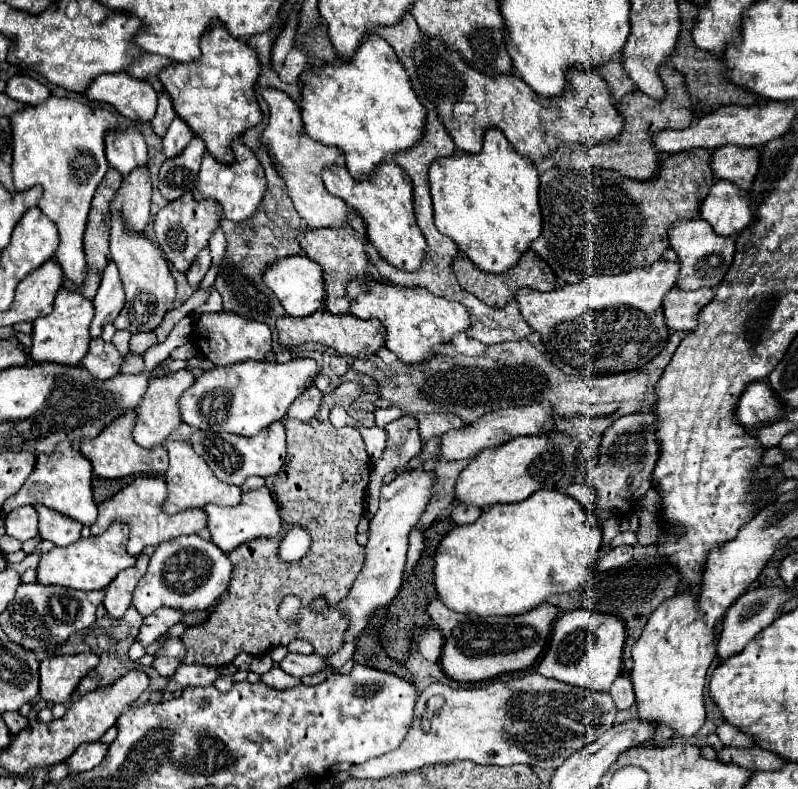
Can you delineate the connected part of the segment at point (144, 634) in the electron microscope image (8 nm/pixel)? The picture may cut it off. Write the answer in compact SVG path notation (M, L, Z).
M160 608L154 614L150 614L148 618L144 618L140 632L136 636L136 640L144 646L152 644L154 640L158 640L170 626L178 624L182 620L182 612L180 610L172 610L172 608Z

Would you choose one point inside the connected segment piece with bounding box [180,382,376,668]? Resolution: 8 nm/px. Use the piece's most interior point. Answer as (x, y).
(322, 485)

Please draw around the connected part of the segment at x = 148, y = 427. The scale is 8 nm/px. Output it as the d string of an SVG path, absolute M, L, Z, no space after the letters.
M180 370L180 372L174 372L170 376L152 376L150 378L148 390L136 408L136 424L132 428L132 436L134 436L136 444L140 444L144 448L154 448L156 444L166 442L170 432L174 432L178 428L178 424L182 422L178 398L182 396L182 392L186 388L192 386L192 382L194 382L194 376L190 370Z

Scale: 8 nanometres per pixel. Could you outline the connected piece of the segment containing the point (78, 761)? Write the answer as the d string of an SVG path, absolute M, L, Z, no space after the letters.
M102 740L86 742L66 762L68 762L70 772L86 772L86 770L96 768L104 760L106 752L108 752L108 744L104 744Z

